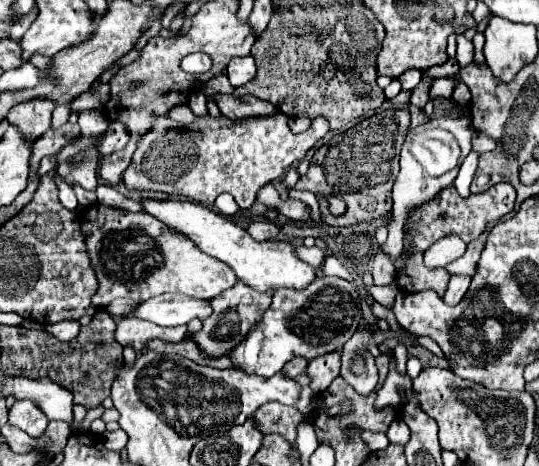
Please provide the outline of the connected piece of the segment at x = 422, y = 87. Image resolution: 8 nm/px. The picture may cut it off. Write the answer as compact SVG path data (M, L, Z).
M422 77L422 81L416 85L416 89L412 89L412 95L410 95L410 103L418 105L420 109L428 103L428 91L432 87L432 81L430 77Z

